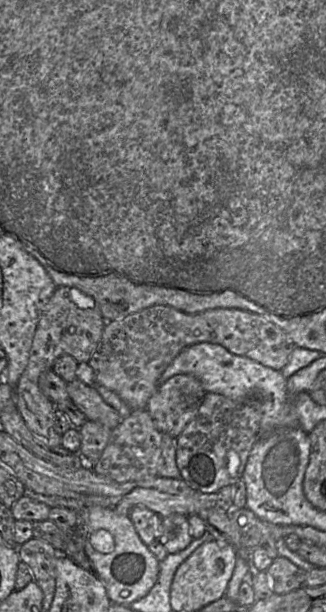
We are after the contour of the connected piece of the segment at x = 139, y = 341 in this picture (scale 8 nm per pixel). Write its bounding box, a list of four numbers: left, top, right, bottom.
[88,305,295,410]

